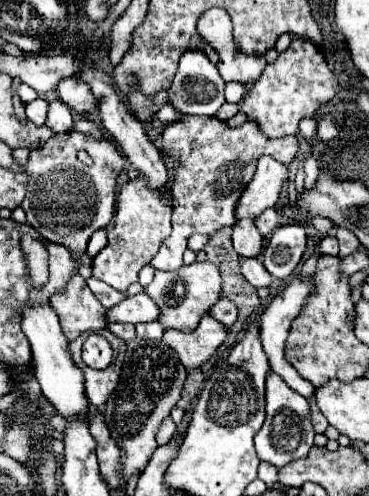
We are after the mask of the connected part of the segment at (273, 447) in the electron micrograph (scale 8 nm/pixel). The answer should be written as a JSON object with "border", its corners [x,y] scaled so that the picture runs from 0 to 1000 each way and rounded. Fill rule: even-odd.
{"border":[[[745,752],[724,756],[724,788],[718,788],[718,853],[702,865],[702,873],[691,877],[691,905],[702,925],[745,938],[745,942],[767,942],[799,925],[816,925],[837,913],[843,897],[848,897],[848,881],[854,869],[843,861],[843,845],[837,845],[837,808],[827,800],[816,800],[810,792],[799,792],[789,780],[772,776],[772,768],[762,768],[762,760],[751,760]]]}

